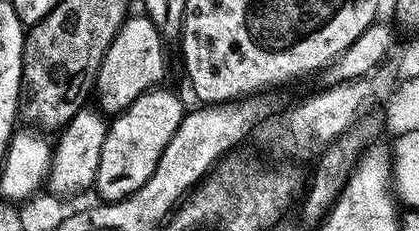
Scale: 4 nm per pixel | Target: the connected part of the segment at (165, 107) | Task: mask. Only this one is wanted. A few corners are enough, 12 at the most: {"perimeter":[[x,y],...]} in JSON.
{"perimeter":[[152,89],[110,122],[98,196],[142,194],[184,116]]}

